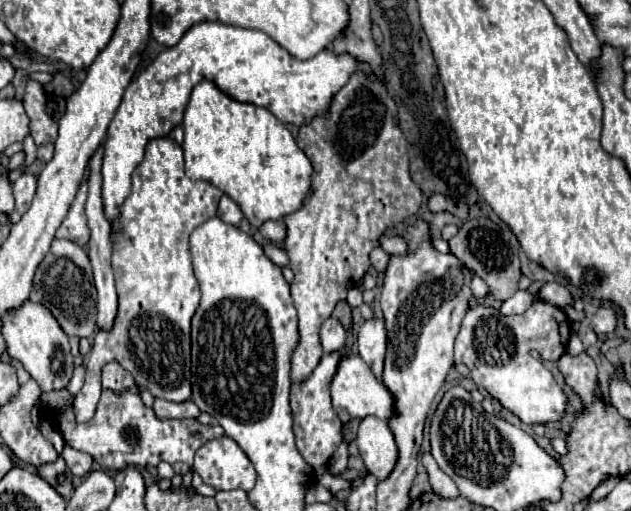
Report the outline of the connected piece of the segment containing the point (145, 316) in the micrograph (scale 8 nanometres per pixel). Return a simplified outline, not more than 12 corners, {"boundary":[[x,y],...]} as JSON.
{"boundary":[[151,139],[113,233],[121,309],[97,331],[77,423],[103,365],[153,397],[191,397],[201,289],[189,235],[221,189]]}

